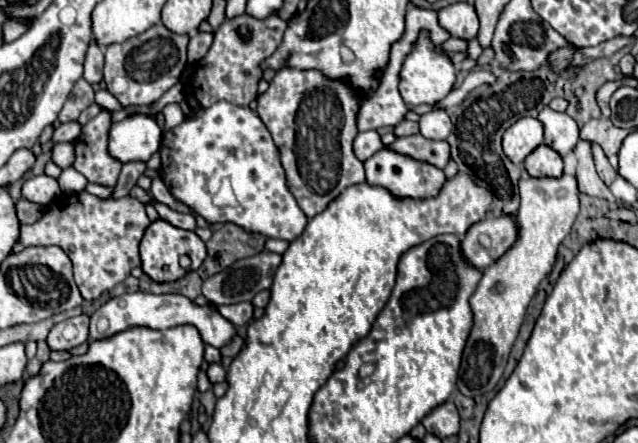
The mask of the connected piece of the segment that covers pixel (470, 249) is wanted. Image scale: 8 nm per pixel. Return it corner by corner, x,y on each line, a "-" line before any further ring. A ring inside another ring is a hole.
511,215
503,217
485,217
477,225
473,225
465,243
461,241
461,249
469,263
477,269
485,269
501,259
517,241
517,221

